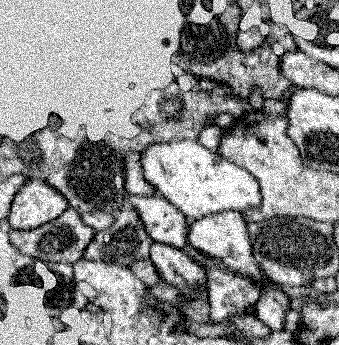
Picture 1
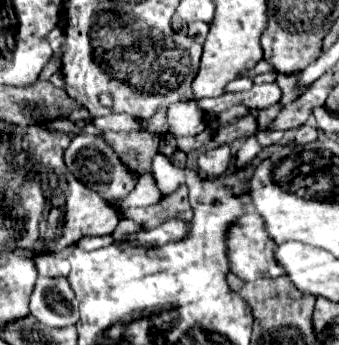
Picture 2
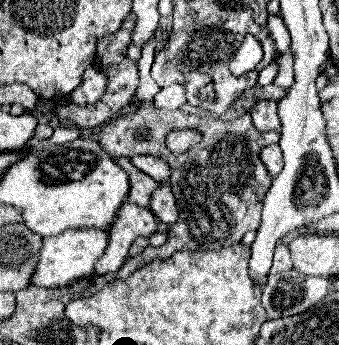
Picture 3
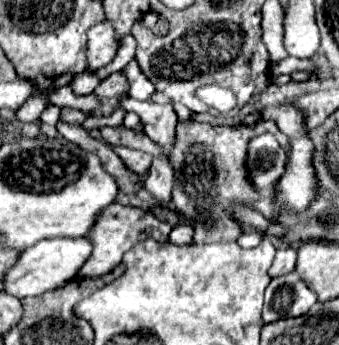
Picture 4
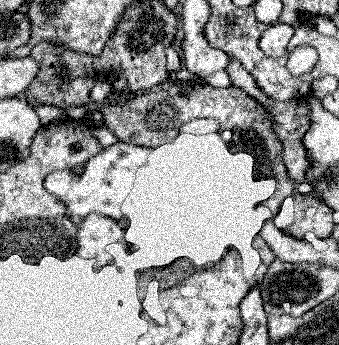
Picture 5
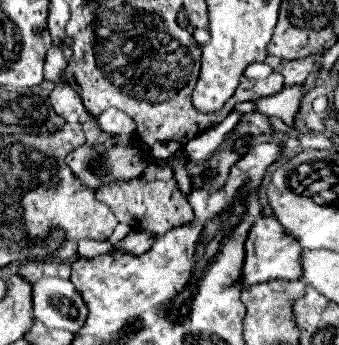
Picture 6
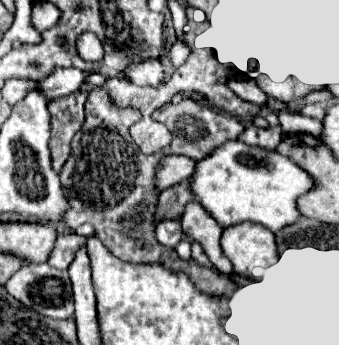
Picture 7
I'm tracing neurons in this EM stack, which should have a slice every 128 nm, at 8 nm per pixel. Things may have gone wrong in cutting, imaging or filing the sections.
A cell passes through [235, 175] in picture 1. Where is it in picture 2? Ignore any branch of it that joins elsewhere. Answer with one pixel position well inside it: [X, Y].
[319, 195]

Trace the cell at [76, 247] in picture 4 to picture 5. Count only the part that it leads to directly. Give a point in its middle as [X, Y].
[100, 241]

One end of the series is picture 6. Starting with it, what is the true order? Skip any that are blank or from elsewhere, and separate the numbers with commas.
6, 2, 4, 3, 7, 5, 1

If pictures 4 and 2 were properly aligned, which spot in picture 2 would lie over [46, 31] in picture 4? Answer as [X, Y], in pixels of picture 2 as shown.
[292, 31]

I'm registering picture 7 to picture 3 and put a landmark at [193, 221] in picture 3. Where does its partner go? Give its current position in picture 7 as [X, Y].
[145, 221]

